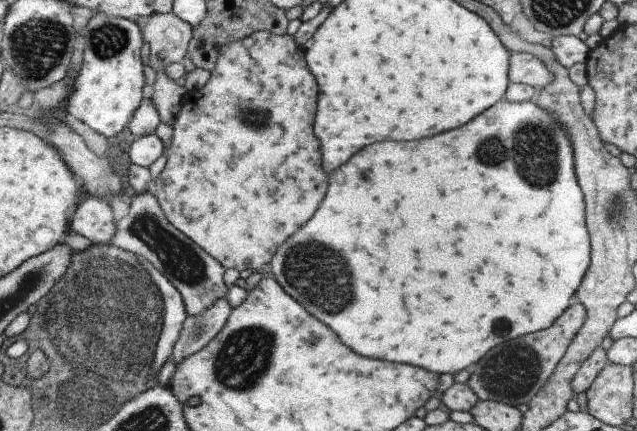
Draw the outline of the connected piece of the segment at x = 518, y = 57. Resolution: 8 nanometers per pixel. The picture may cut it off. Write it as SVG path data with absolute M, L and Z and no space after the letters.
M512 51L508 69L509 84L521 83L528 86L544 88L553 81L549 67L539 57L531 53Z

